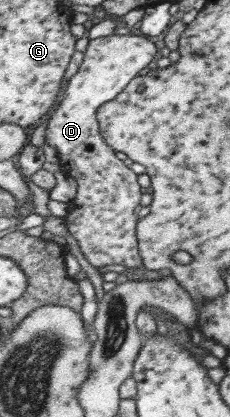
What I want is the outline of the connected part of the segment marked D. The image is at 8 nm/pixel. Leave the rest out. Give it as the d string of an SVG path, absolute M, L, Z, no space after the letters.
M113 33L89 40L82 53L81 66L65 84L65 93L44 126L44 140L57 150L59 169L77 184L62 222L77 242L83 258L96 269L111 264L131 269L143 265L135 236L138 218L133 216L142 195L137 177L105 143L95 114L99 106L115 98L140 70L147 67L155 52L153 42L143 34Z

